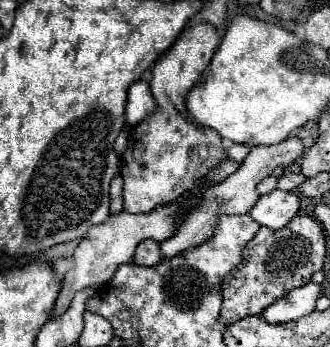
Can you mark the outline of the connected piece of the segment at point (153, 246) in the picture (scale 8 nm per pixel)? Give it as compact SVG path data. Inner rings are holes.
M144 240L140 242L140 246L136 248L136 256L134 262L140 266L154 266L162 260L162 252L160 252L160 244L156 240Z

